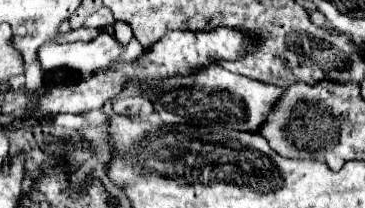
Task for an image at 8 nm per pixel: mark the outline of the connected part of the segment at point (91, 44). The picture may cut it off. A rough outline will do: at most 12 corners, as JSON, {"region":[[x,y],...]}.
{"region":[[110,33],[82,43],[46,43],[44,71],[70,67],[82,77],[110,65],[124,45]]}

